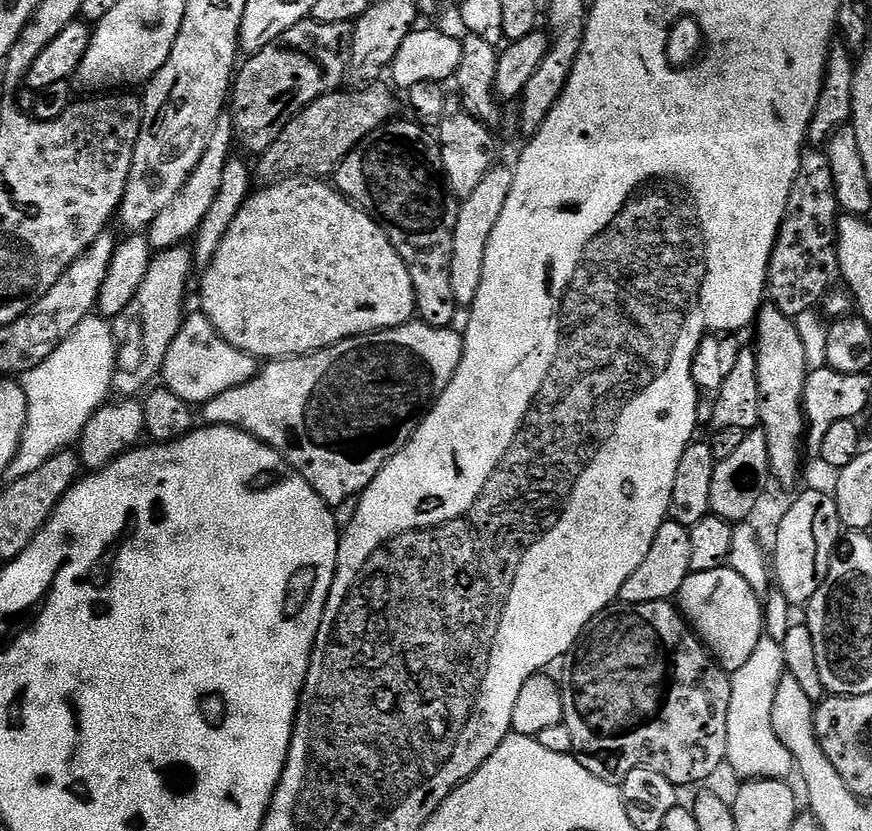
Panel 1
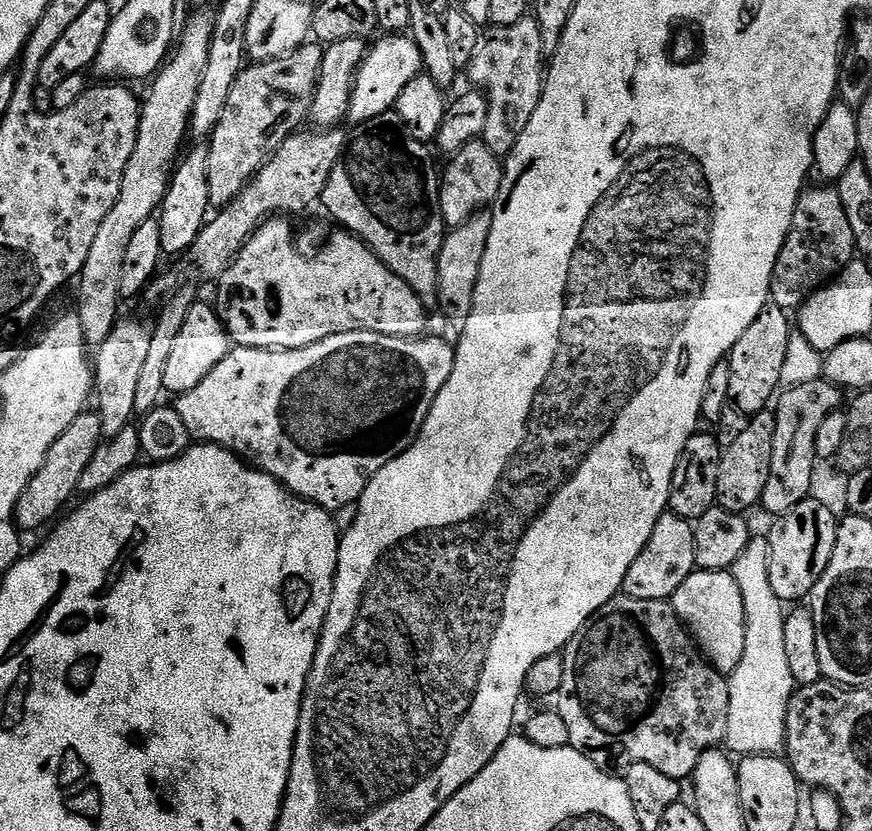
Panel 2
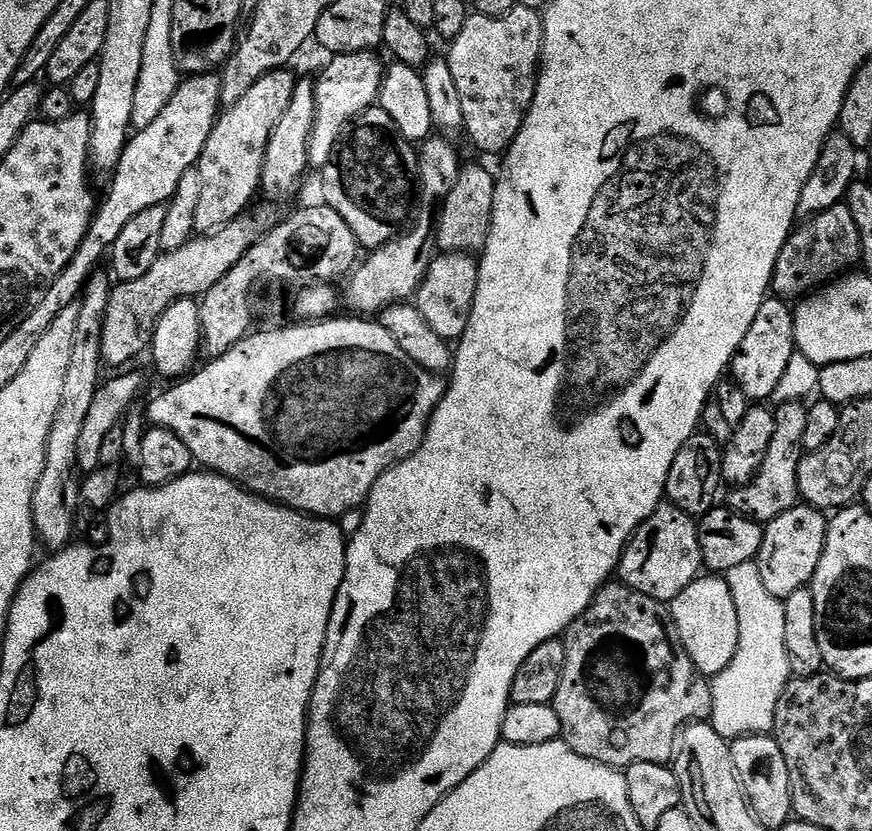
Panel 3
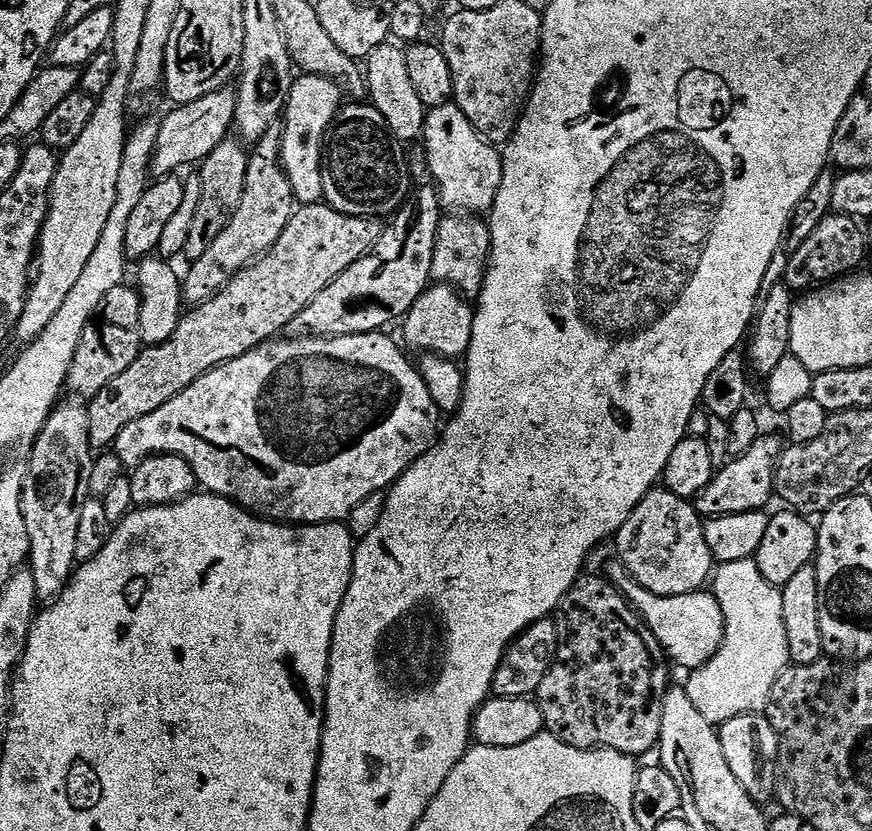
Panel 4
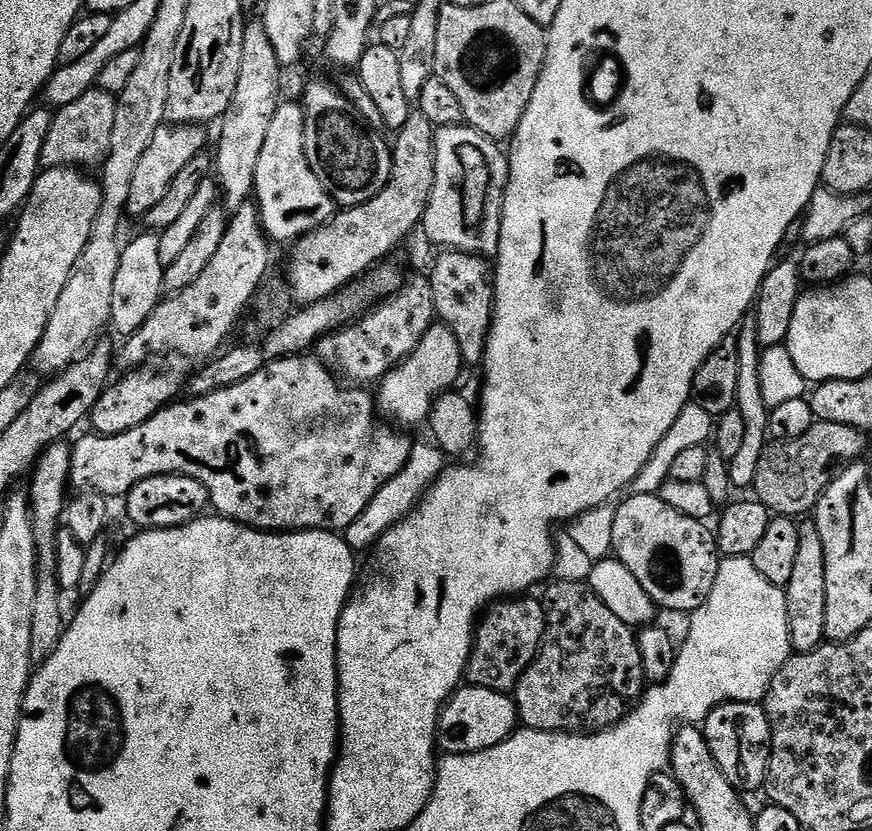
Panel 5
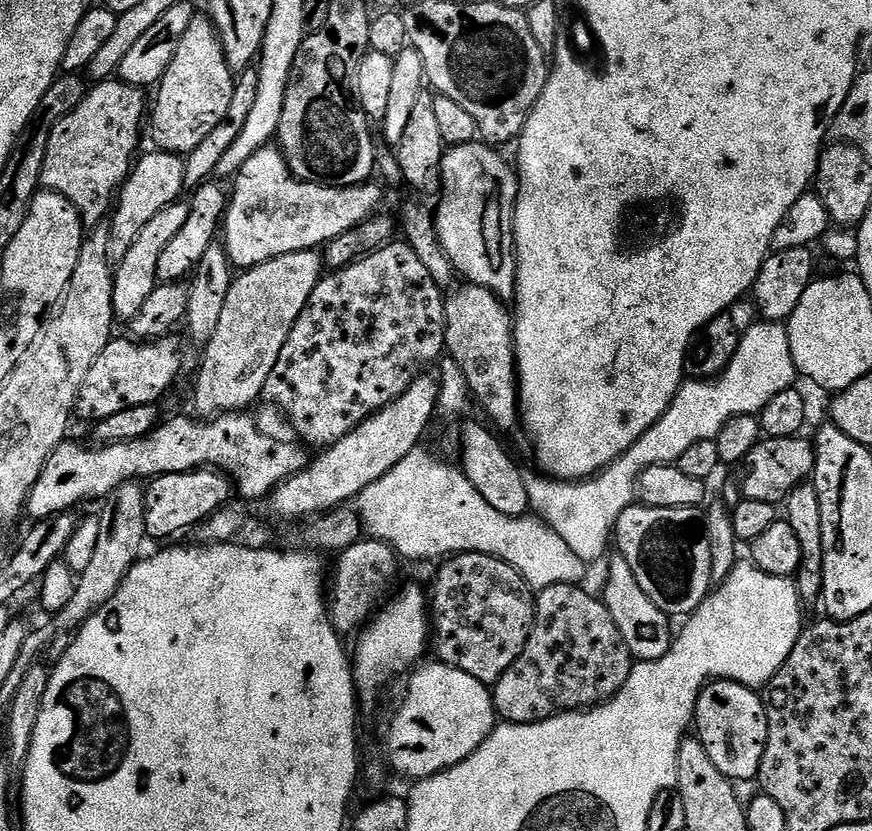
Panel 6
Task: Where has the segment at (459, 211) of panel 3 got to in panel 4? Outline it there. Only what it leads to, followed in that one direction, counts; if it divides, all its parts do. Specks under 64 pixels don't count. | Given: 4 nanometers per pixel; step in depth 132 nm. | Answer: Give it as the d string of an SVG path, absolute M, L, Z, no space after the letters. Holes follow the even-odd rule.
M448 214L438 226L438 238L434 242L432 280L437 284L449 284L465 298L479 297L484 289L484 274L492 254L492 229L476 214Z

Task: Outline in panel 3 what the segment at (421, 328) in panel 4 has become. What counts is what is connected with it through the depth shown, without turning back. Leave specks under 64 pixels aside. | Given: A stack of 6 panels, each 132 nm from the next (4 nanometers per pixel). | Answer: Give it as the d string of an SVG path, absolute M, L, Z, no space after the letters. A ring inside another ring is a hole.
M446 252L433 259L426 278L416 291L414 303L422 318L430 322L432 329L442 339L449 342L459 341L466 326L470 326L470 314L474 310L474 294L478 294L479 277L480 266L475 255L467 252Z

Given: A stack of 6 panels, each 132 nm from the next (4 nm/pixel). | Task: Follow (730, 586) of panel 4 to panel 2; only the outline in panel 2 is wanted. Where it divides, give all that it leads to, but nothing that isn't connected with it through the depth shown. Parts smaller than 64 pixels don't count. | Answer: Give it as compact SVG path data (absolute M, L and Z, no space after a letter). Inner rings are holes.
M753 535L742 550L742 558L731 568L734 582L742 590L742 602L746 610L746 650L742 662L730 674L730 722L726 748L737 757L762 756L784 752L786 734L786 710L794 691L794 681L786 659L784 639L785 601L774 594L770 586L768 565L768 536Z

